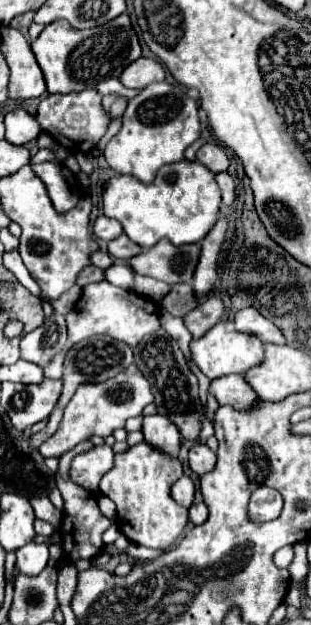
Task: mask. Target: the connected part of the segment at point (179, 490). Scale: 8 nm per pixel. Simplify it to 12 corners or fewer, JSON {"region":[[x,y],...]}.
{"region":[[180,477],[170,495],[182,507],[194,501],[194,483],[190,477]]}

